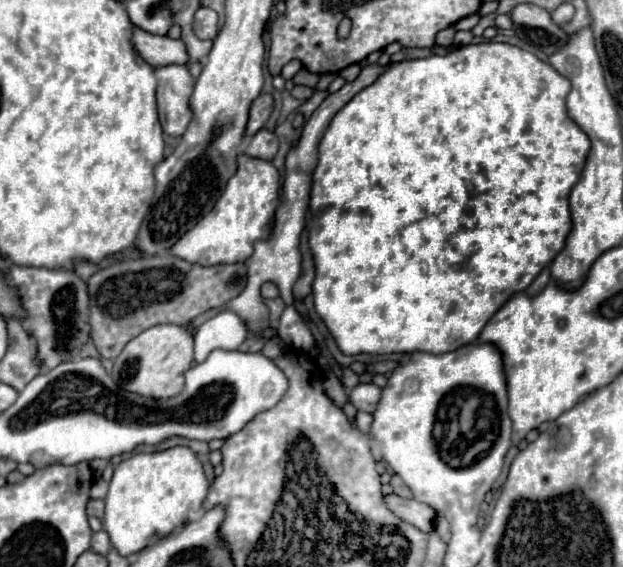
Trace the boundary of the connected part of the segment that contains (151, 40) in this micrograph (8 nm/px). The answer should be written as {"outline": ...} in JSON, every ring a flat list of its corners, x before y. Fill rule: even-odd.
{"outline":[[134,28,134,40,132,42,134,42,134,48,138,50,138,54,154,68,188,62,186,46,182,46,182,40,148,34,140,28]]}

